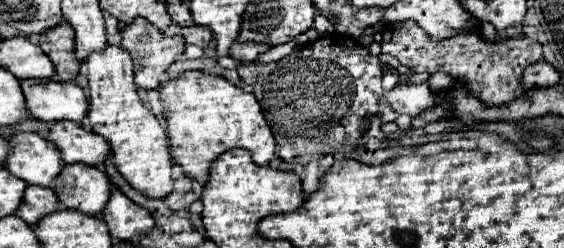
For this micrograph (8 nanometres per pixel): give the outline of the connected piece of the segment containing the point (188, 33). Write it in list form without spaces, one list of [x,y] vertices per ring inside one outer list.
[[[171,24],[163,34],[167,36],[183,36],[185,44],[195,44],[199,48],[207,48],[211,42],[211,32],[205,26],[189,26],[189,28],[181,28]]]

